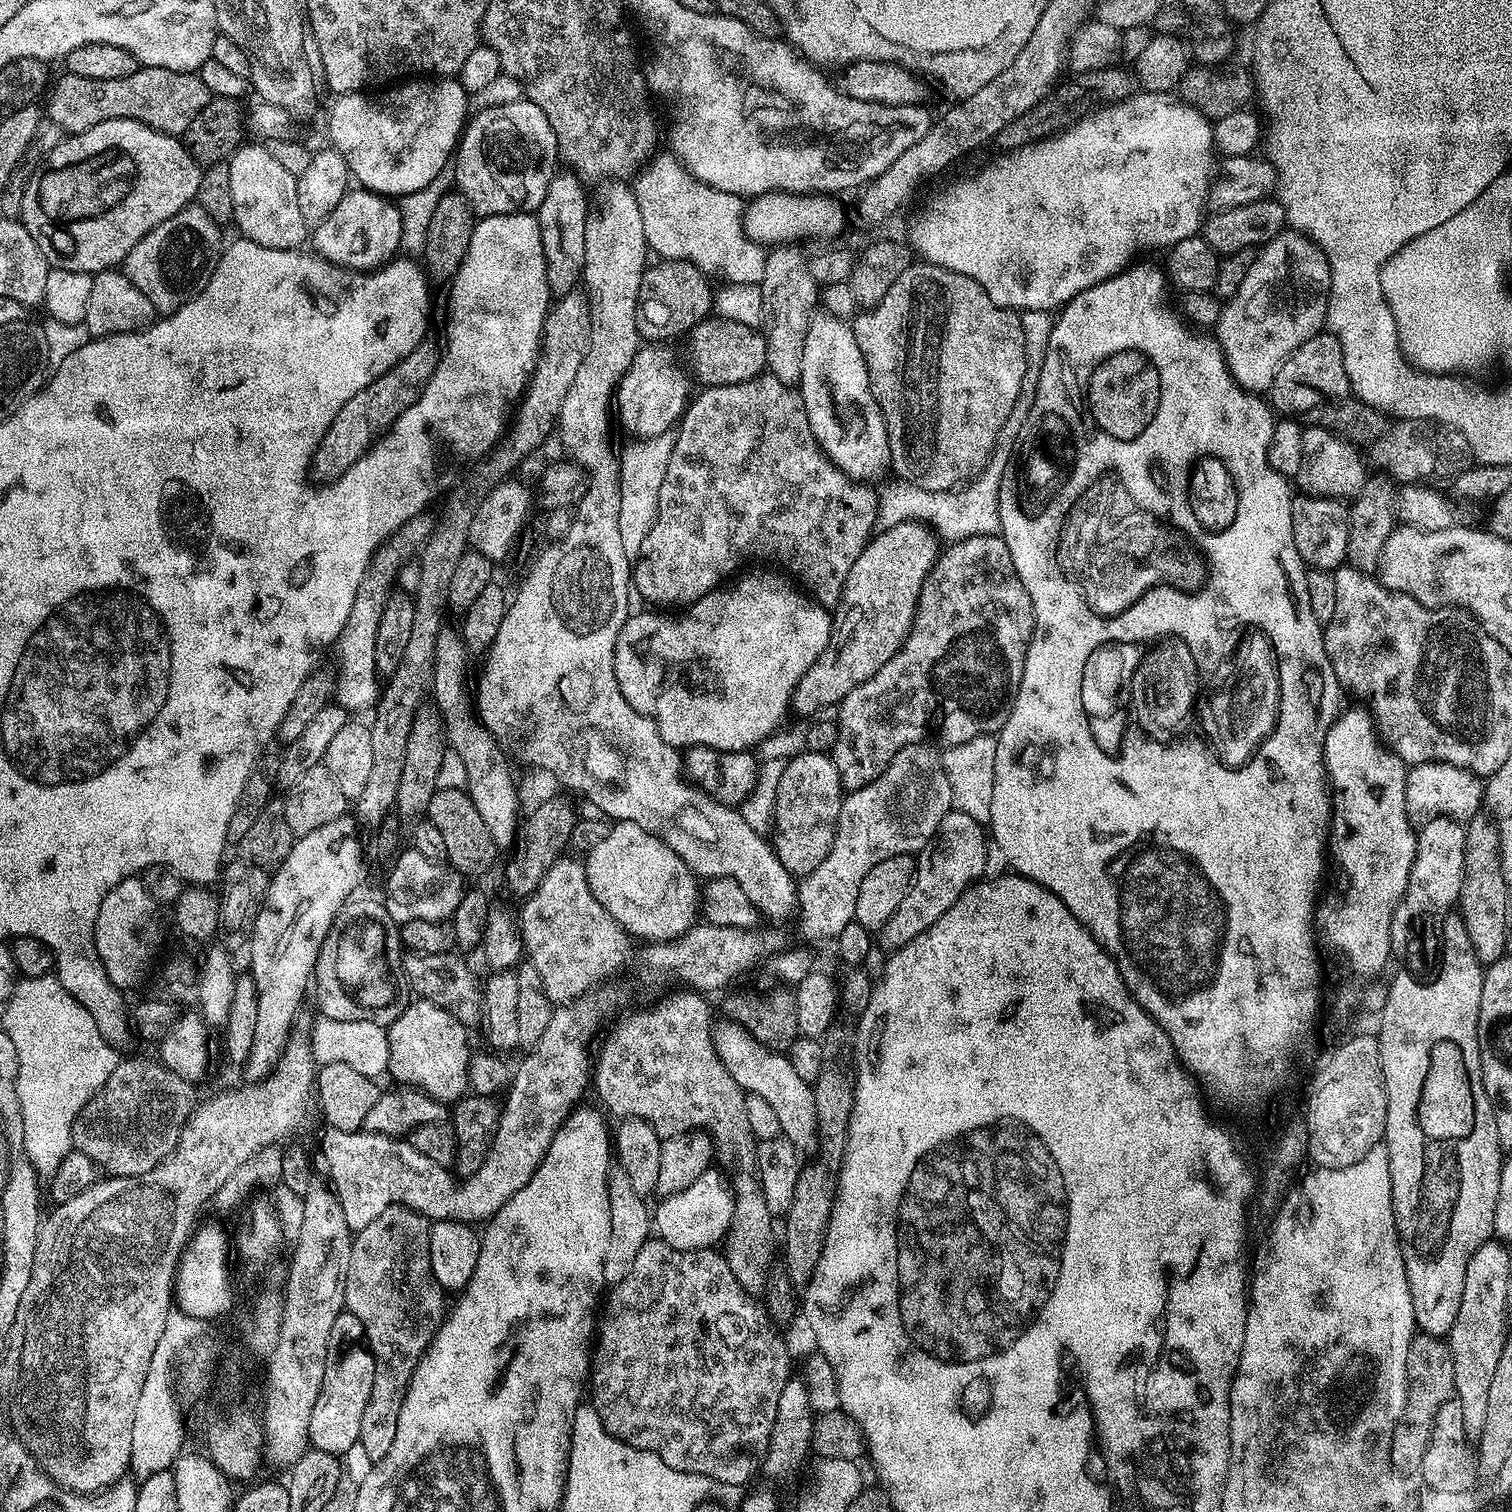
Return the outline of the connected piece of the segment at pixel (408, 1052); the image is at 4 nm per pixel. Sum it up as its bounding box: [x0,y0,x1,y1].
[387,998,470,1102]

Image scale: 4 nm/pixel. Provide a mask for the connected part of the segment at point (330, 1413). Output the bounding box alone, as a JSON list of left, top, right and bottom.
[308,1310,374,1457]

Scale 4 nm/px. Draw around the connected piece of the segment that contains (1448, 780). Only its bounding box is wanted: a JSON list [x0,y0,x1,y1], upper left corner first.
[1406,764,1485,826]

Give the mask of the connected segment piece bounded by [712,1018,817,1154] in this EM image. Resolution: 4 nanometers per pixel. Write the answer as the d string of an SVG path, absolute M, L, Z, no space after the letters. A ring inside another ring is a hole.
M725 1018L721 1024L720 1021L713 1023L712 1041L718 1058L722 1058L722 1066L730 1070L730 1078L734 1078L745 1093L761 1096L770 1102L770 1107L778 1113L778 1126L783 1136L801 1153L815 1153L817 1139L813 1085L798 1078L787 1055L766 1047L743 1024L731 1018Z

